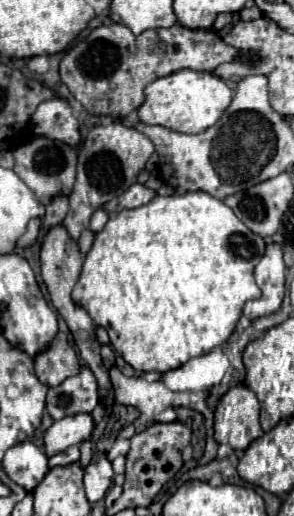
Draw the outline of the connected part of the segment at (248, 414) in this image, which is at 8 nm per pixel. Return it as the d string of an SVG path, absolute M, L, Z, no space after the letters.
M246 385L232 387L216 409L214 439L232 449L246 449L254 439L262 437L260 405Z

